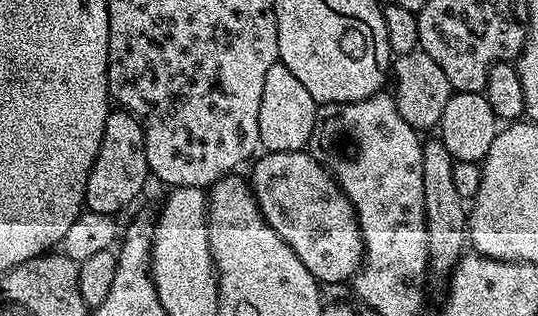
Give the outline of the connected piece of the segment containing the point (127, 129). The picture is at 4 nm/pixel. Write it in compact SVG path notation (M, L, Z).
M109 110L106 125L102 129L102 145L98 149L98 157L94 157L94 165L86 181L84 207L94 213L119 216L123 207L130 206L139 197L140 190L147 185L148 179L150 180L150 172L142 125L129 111Z

